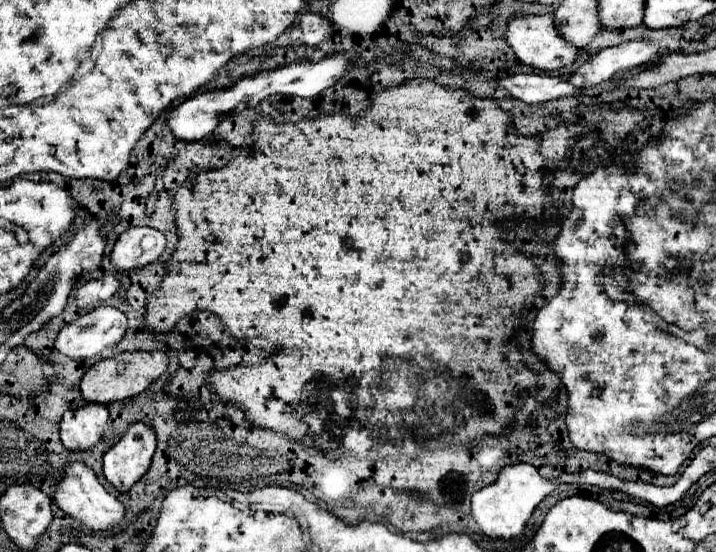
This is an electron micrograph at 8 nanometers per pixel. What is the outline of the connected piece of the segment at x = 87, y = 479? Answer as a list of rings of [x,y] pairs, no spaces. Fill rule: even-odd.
[[[75,462],[63,482],[59,482],[59,490],[55,490],[55,500],[57,500],[57,506],[77,518],[85,528],[97,532],[97,530],[111,530],[115,526],[119,526],[123,520],[125,520],[125,506],[123,502],[119,502],[113,494],[109,494],[97,480],[97,476],[93,474],[93,470],[81,462]]]

